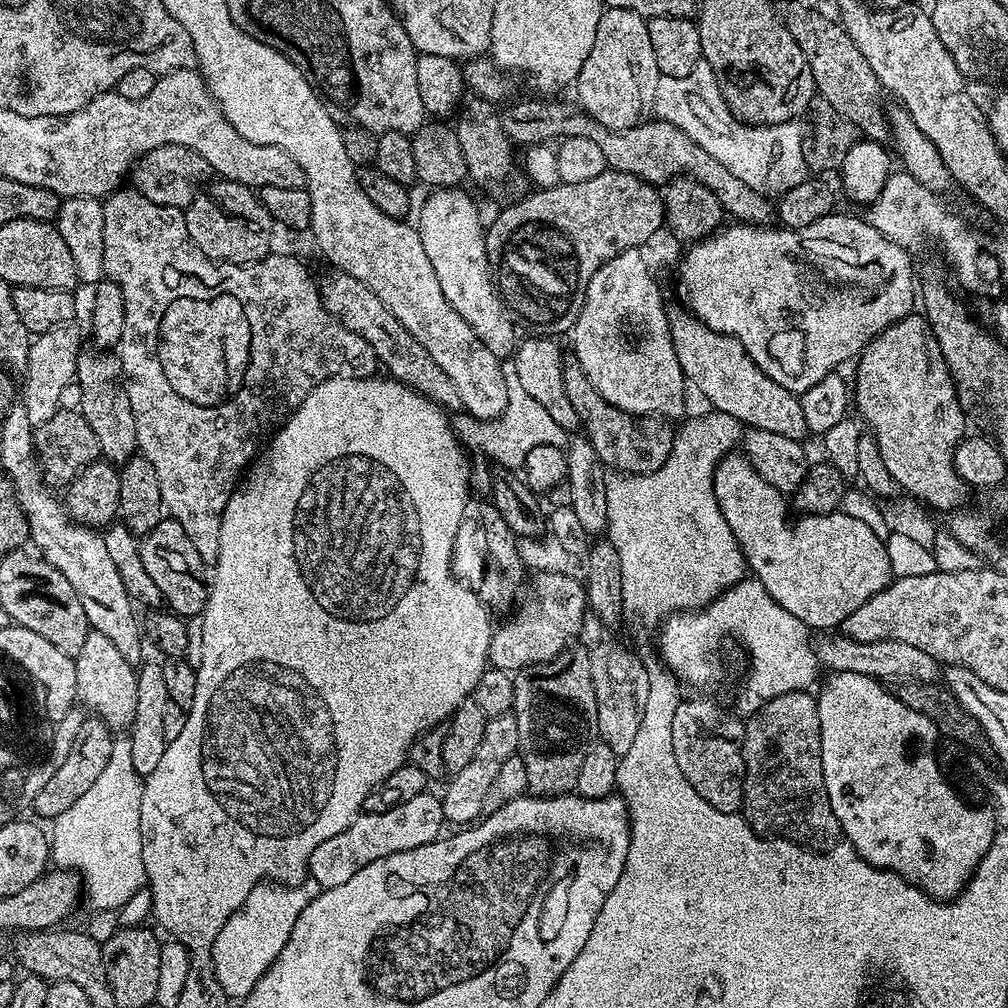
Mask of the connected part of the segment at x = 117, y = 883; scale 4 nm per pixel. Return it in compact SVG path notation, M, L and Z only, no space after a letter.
M117 735L98 779L69 809L51 821L51 861L59 869L75 871L82 877L86 902L98 910L120 909L147 883L141 844L142 790L143 779L131 762L128 737Z

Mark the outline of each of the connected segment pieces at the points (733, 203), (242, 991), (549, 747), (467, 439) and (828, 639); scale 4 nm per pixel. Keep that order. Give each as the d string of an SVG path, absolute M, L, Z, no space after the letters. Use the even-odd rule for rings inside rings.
M536 98L540 100L520 100L517 104L509 103L505 112L499 113L502 130L516 146L530 144L548 144L557 138L577 136L590 138L590 142L602 149L602 158L606 158L608 168L614 172L634 174L647 184L663 186L676 176L691 176L692 179L705 184L724 207L725 213L733 221L741 224L764 226L773 219L774 204L765 193L754 190L742 182L742 178L734 178L722 162L718 162L711 154L706 154L694 138L686 138L678 126L670 126L670 122L649 118L638 126L630 126L622 130L610 130L594 118L590 118L584 109L575 103L563 104L560 98ZM556 136L556 137L555 137Z
M311 878L302 884L278 884L265 882L257 884L246 898L246 902L226 922L213 944L213 966L218 982L232 1000L248 996L258 978L273 964L274 958L286 946L298 914L322 891L318 882Z
M575 648L561 652L545 664L532 664L528 668L521 668L512 676L512 712L518 722L518 754L522 762L526 762L528 792L534 796L569 795L576 787L578 766L582 766L582 758L586 758L588 745L597 735L598 698L594 698L594 682L590 678L590 658L585 649Z
M512 362L501 363L500 369L502 374L506 378L506 410L501 414L498 420L474 420L469 419L468 424L456 424L454 431L461 441L469 449L477 448L484 456L489 456L493 460L496 466L501 469L511 469L516 470L521 467L526 458L526 454L530 454L530 450L534 450L534 446L539 444L545 444L546 446L558 446L559 448L564 448L565 445L560 440L560 436L565 432L565 429L560 428L554 419L550 418L549 414L546 412L545 407L541 406L539 402L536 402L534 398L530 396L519 384L518 374L515 372L515 366Z
M832 632L821 635L818 642L815 641L814 649L821 667L828 667L829 671L866 674L876 680L886 682L903 682L906 680L918 680L933 683L939 676L939 661L924 650L916 646L907 645L906 642L897 642L893 639L879 640L878 642L860 642L840 632Z

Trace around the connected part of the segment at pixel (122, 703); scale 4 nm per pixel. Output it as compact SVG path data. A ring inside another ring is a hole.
M89 631L82 650L74 657L76 662L77 701L93 717L99 717L112 730L127 730L132 727L134 706L138 702L137 669L122 658L121 651L110 642L109 638L96 631Z

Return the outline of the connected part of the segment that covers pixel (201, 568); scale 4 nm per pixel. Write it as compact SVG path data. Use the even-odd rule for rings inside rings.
M162 518L154 530L139 537L138 541L142 565L161 591L163 603L181 618L199 617L208 601L210 580L206 575L206 565L202 558L198 558L198 550L194 550L194 542L190 542L186 530L182 530L176 520Z

